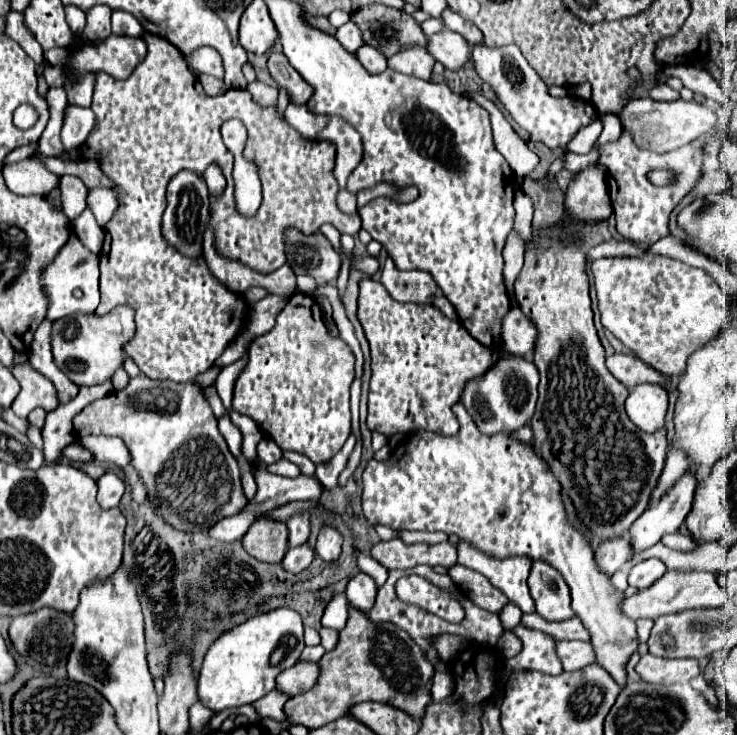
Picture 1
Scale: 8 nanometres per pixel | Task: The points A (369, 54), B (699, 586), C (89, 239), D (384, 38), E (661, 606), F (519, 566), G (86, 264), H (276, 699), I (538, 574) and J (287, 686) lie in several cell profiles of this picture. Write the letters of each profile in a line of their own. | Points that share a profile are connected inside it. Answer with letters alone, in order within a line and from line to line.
A
B E
C
D
F
G
H
I
J

